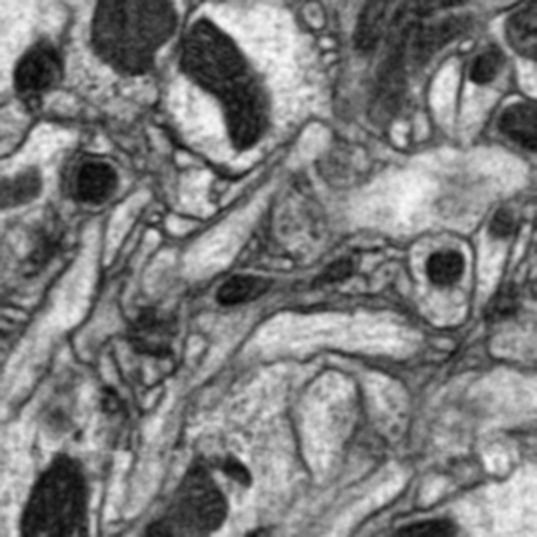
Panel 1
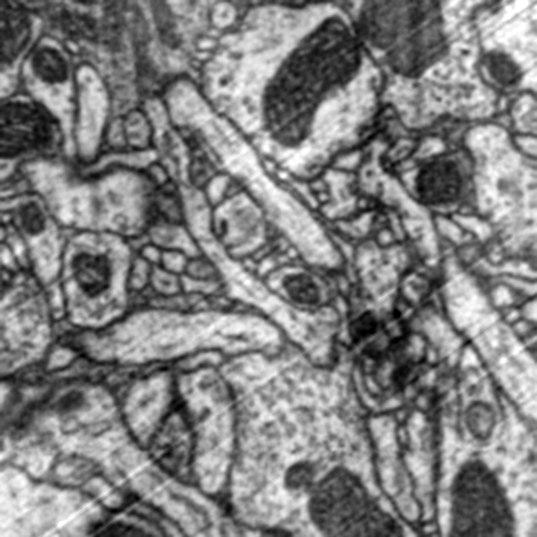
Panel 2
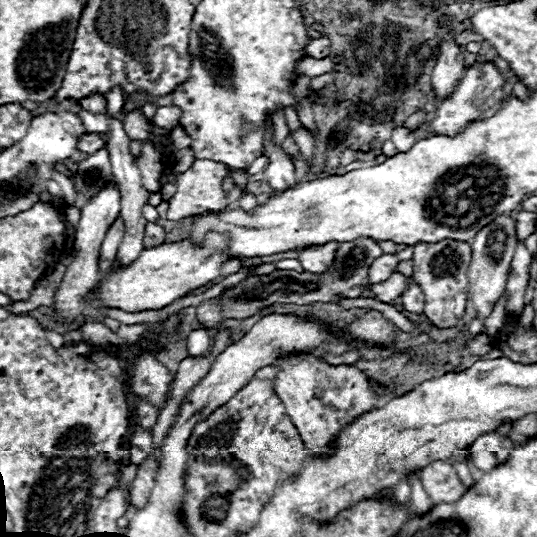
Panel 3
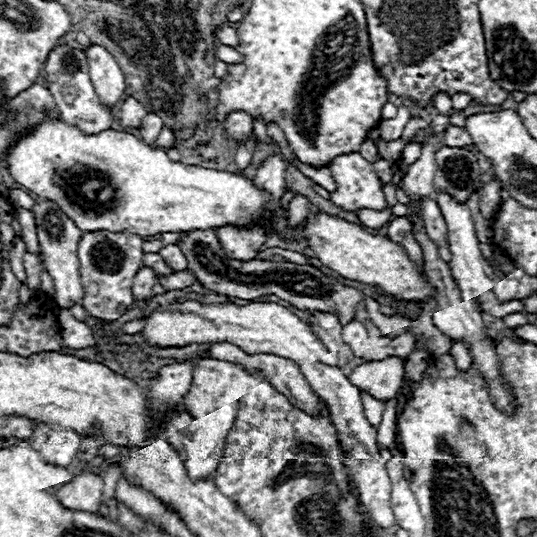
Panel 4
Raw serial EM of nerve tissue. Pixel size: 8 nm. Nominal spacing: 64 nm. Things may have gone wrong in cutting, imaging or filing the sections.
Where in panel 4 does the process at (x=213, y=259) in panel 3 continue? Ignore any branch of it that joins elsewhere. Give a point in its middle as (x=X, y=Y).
(x=345, y=248)

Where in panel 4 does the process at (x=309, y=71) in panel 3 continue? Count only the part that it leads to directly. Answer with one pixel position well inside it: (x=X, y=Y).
(x=225, y=53)

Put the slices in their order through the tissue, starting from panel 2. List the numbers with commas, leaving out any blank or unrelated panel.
2, 1, 4, 3

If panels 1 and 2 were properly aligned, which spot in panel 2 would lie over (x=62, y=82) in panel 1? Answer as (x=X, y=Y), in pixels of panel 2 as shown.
(x=474, y=82)

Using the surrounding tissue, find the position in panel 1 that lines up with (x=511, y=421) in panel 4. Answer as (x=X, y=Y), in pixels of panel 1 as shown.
(x=10, y=413)

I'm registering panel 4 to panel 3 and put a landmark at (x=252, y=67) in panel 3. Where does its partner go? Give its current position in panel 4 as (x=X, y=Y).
(x=299, y=59)

